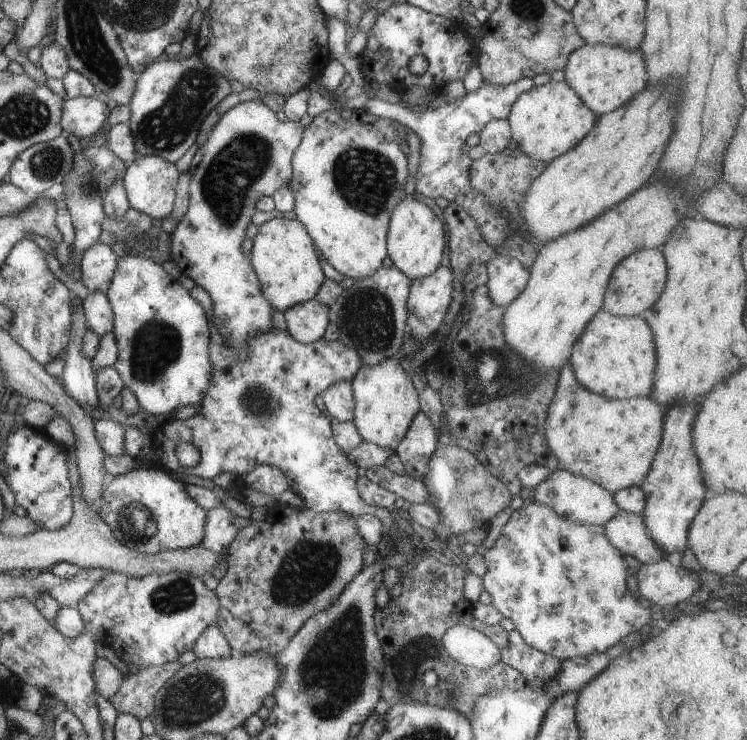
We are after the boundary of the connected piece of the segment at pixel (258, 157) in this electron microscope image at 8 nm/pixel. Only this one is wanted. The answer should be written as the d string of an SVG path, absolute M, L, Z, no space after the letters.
M243 101L224 112L211 129L207 140L199 145L192 156L188 171L188 205L181 215L170 237L169 260L173 261L181 276L191 278L210 296L212 302L212 323L217 332L228 341L230 350L238 361L248 356L248 340L258 332L271 329L271 315L275 311L261 292L258 278L250 258L241 251L241 240L245 228L256 212L256 202L269 197L279 188L288 186L292 175L291 157L302 137L298 122L280 122L263 102Z

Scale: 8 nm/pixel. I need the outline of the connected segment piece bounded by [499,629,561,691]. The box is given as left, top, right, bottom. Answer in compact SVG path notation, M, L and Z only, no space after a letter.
M515 629L508 632L505 647L500 649L499 662L521 674L524 682L534 691L541 689L559 672L561 661L526 645Z

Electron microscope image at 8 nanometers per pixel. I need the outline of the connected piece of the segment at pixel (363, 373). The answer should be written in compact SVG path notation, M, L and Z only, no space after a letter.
M393 357L374 365L362 364L350 380L350 385L354 398L354 415L351 421L359 436L365 442L394 450L402 441L411 419L420 411L418 392L412 384L412 378L401 368L400 360Z

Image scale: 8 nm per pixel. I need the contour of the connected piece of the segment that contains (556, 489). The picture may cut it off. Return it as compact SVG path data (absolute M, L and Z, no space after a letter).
M561 468L533 487L533 500L552 508L559 516L563 515L573 522L603 526L620 508L614 503L612 494L591 479L571 474Z

